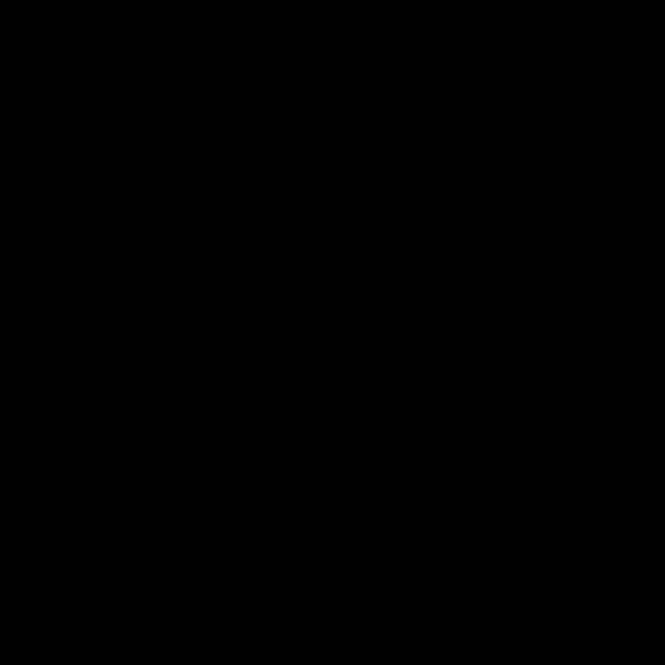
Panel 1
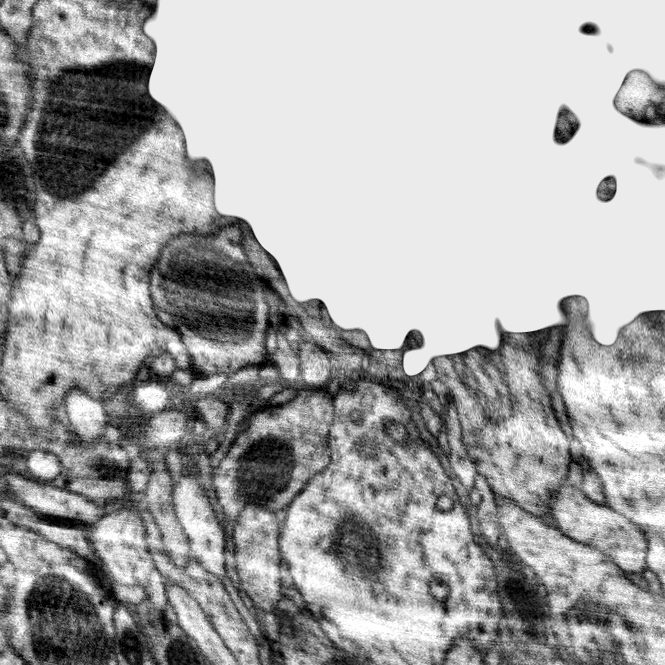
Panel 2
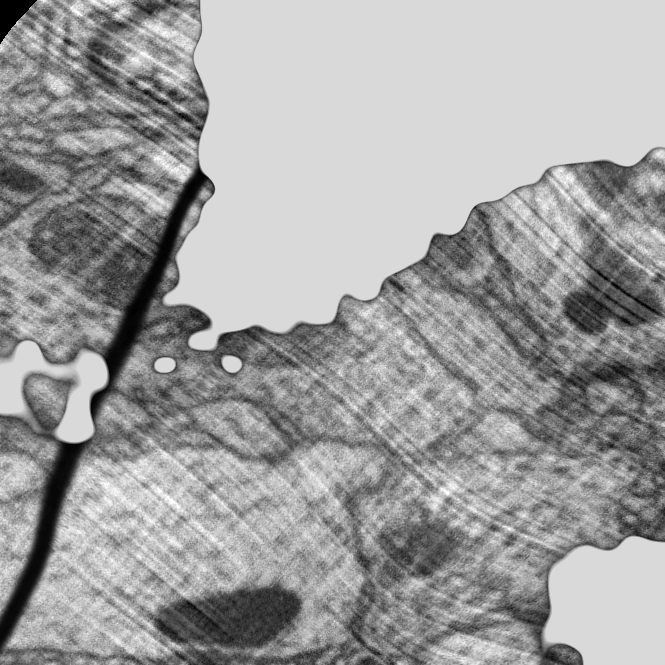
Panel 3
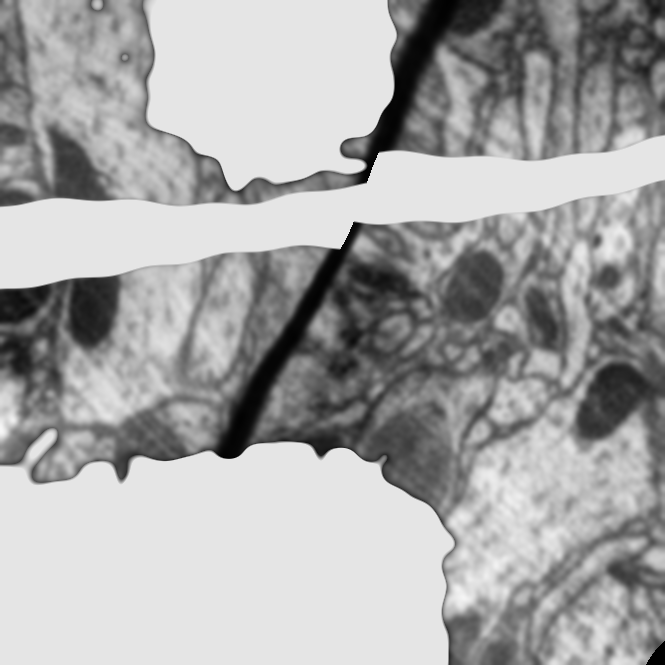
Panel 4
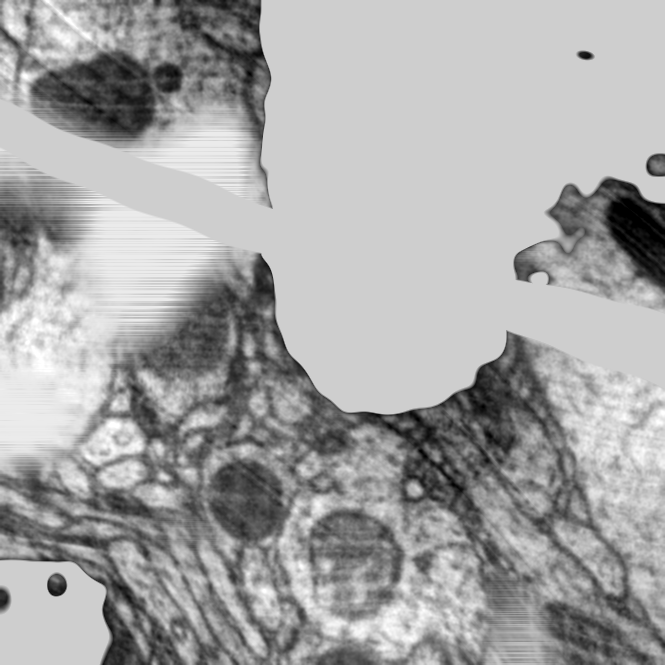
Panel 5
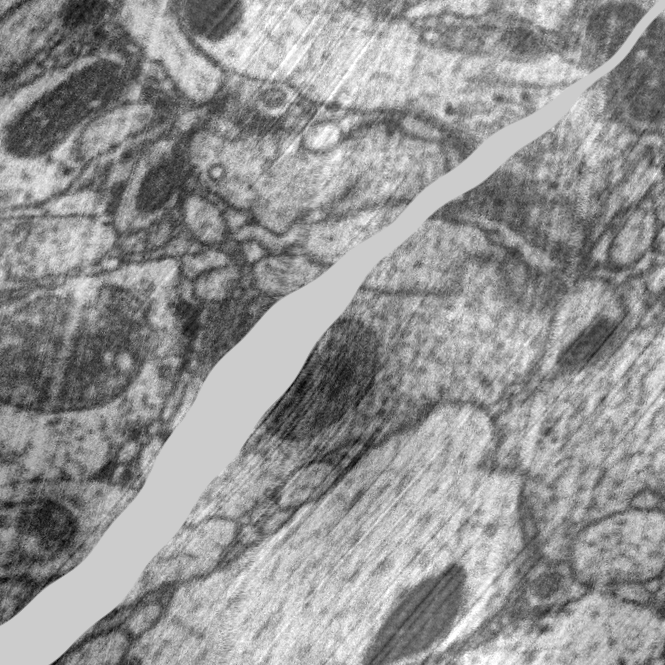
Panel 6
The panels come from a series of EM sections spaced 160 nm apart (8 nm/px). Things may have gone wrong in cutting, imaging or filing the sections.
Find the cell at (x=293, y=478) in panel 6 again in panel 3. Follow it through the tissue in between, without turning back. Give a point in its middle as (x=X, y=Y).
(x=242, y=425)

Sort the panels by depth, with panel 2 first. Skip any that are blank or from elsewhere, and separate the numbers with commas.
2, 5, 4, 3, 6

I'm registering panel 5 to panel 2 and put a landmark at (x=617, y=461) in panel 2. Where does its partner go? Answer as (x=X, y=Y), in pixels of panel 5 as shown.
(x=611, y=461)

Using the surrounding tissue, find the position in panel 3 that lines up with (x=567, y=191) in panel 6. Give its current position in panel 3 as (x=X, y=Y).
(x=581, y=328)

